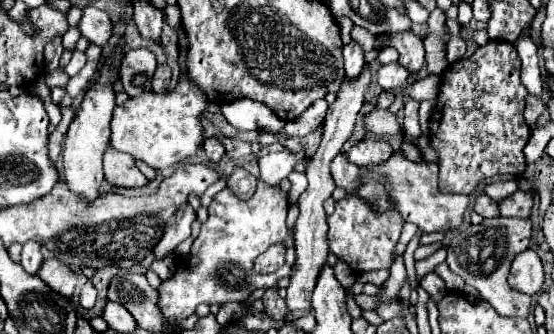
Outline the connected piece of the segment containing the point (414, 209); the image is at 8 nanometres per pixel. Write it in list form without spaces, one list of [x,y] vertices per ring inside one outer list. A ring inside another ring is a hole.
[[[396,152],[382,166],[364,168],[364,174],[366,174],[366,178],[386,174],[390,178],[388,188],[392,190],[390,194],[392,194],[392,200],[398,206],[400,216],[406,222],[416,224],[422,232],[450,232],[450,230],[460,228],[460,224],[464,222],[464,212],[470,206],[468,196],[444,194],[438,188],[438,166],[430,166],[428,162],[414,164],[414,162],[406,160],[402,156],[402,152]]]

